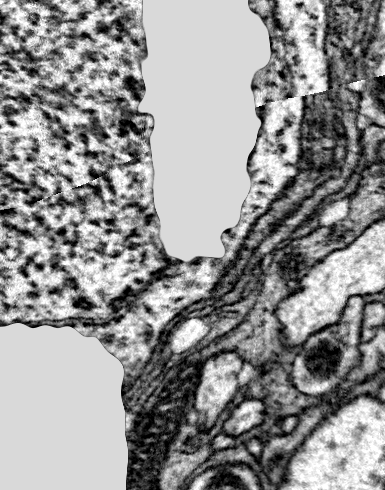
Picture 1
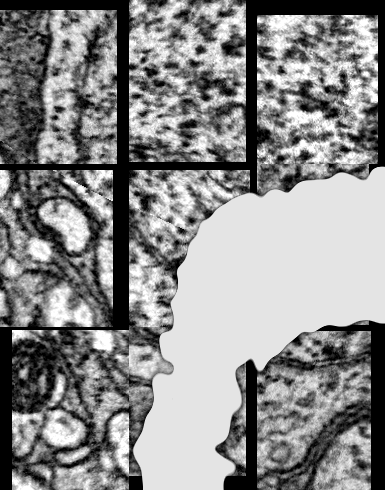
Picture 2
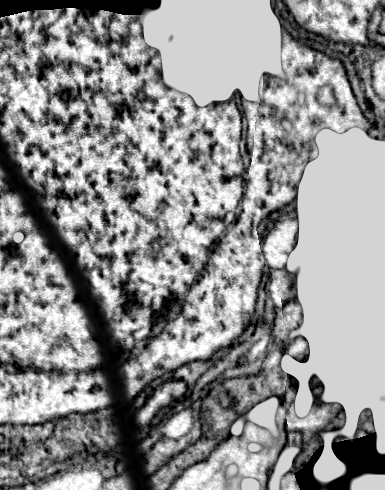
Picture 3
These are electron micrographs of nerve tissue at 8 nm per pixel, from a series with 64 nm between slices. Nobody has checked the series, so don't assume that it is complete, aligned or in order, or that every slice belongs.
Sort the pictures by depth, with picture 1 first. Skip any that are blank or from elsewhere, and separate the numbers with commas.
1, 3, 2

